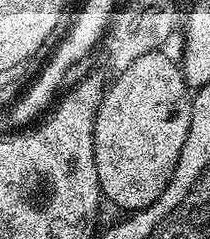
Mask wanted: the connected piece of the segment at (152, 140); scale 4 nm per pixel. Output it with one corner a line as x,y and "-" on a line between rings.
165,51
142,55
139,59
135,59
131,62
126,69
120,70
114,77
117,78
115,78
114,81
112,78
111,84
106,88
105,98
99,107
97,118
95,119
95,167
99,175
102,198
104,198
108,204
110,201
111,204
118,205
119,208
125,209
124,211
136,211
145,209
151,203
155,203
155,199
159,199
159,195
163,195
163,191
167,187
167,183
175,171
175,163
179,163
179,155
183,151
183,143
187,143
187,131
191,127
193,99
190,87
181,74
180,64
178,64
174,58
172,61
172,59
165,54

